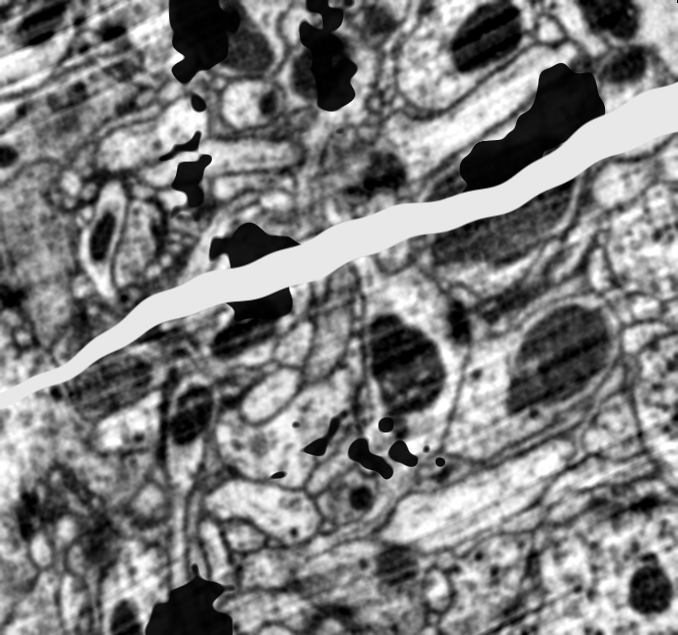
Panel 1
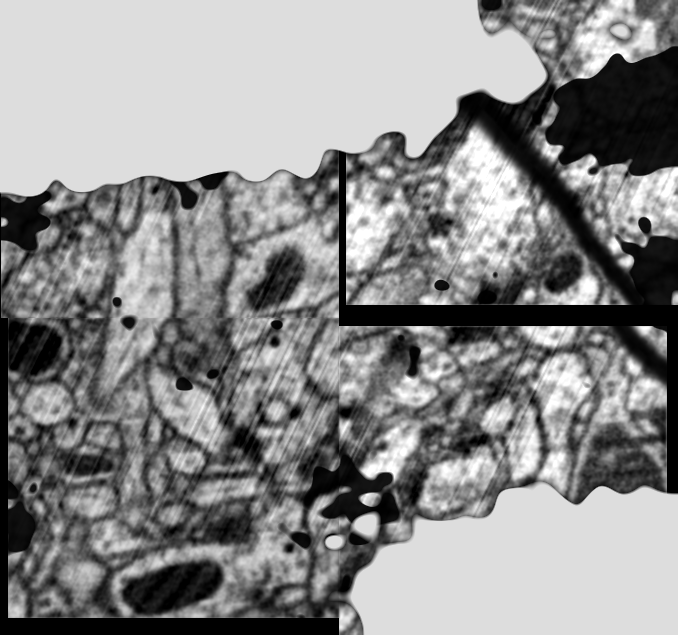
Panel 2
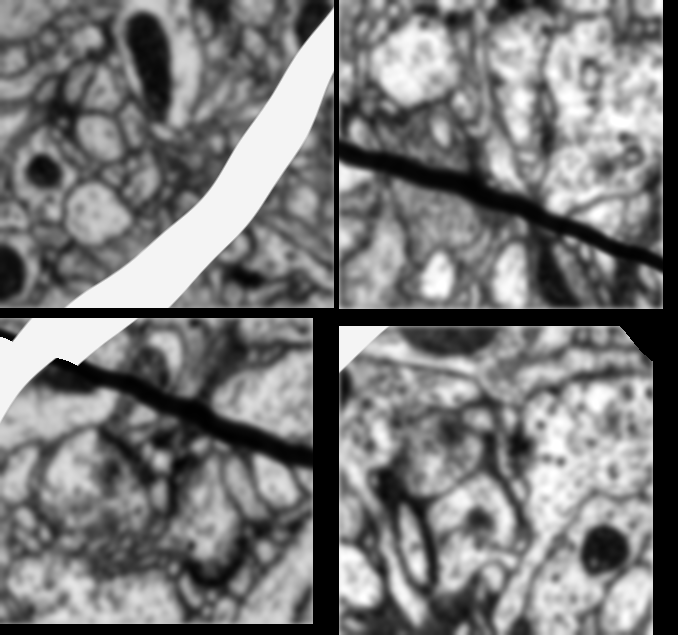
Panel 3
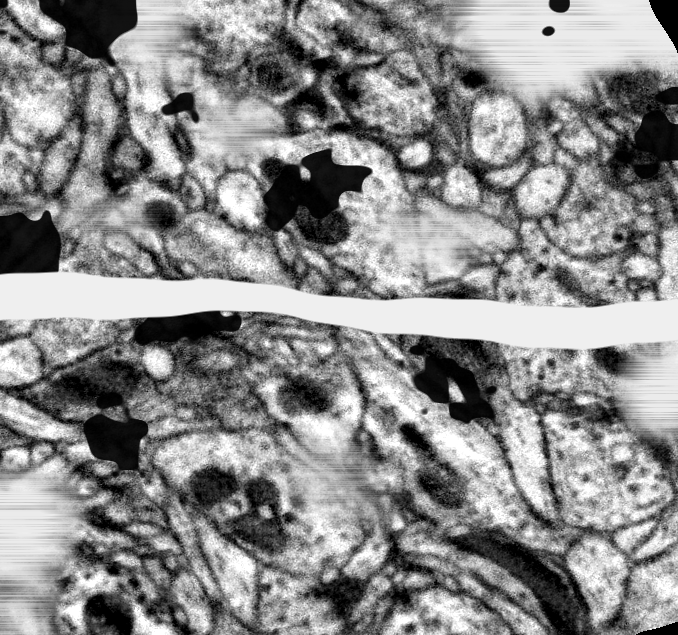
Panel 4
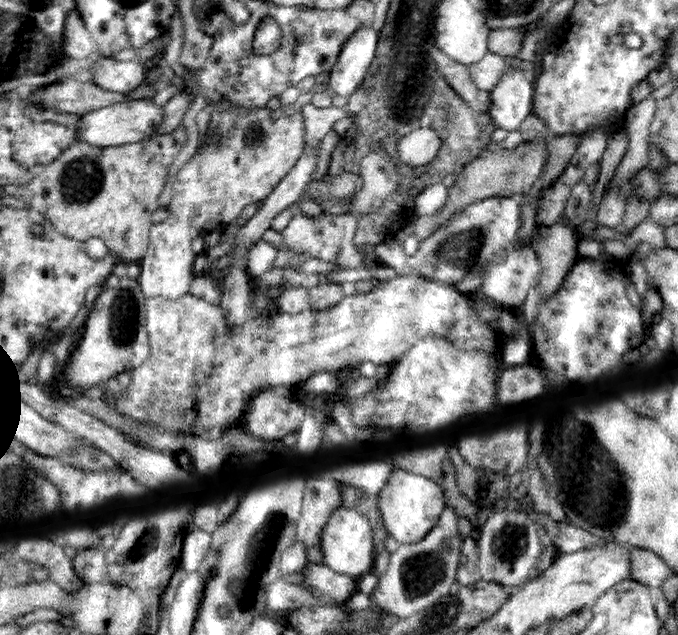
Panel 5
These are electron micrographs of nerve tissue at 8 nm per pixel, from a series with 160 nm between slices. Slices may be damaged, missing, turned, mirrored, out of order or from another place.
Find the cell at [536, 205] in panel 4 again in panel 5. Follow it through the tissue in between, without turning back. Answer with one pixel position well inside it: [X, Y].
[347, 544]

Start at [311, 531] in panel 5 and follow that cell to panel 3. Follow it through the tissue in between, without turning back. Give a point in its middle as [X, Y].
[145, 174]

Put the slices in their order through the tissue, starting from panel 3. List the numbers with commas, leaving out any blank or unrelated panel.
3, 5, 4, 1, 2

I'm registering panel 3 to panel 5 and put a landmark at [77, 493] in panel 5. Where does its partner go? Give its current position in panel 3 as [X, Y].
[406, 368]

